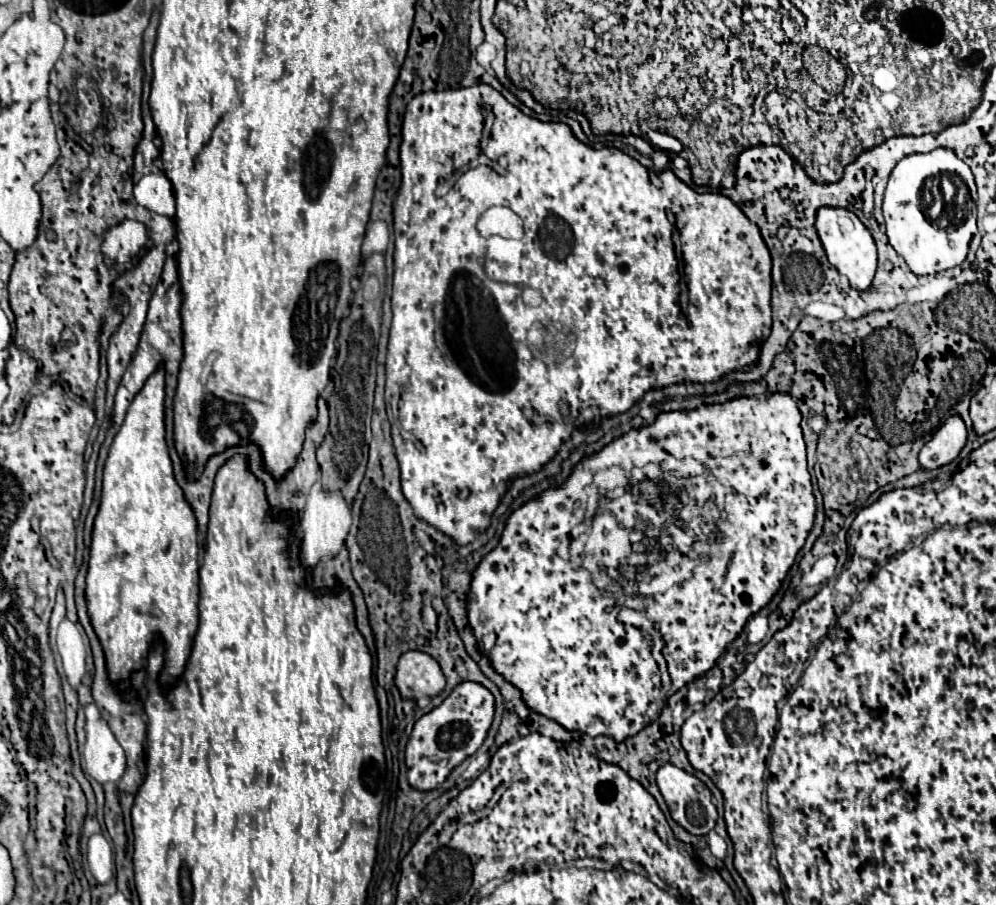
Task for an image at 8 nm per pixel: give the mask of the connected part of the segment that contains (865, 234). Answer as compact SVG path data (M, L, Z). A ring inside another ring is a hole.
M821 208L817 212L817 232L821 238L821 244L827 252L829 262L839 270L839 274L849 278L849 284L855 290L867 290L873 282L875 268L877 268L877 248L871 232L865 228L865 224L845 208Z

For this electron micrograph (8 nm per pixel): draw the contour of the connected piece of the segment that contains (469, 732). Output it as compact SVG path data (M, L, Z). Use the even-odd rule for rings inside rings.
M469 680L457 684L453 692L441 702L441 706L433 708L429 714L423 714L413 726L405 748L409 784L417 790L437 788L457 764L479 750L493 722L493 714L495 698L485 686Z

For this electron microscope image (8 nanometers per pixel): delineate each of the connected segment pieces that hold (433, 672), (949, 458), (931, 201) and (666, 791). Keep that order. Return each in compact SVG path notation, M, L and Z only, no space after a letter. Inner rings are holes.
M405 652L397 662L395 684L403 698L435 696L445 688L445 676L439 664L425 652Z
M951 416L939 426L933 438L925 442L925 446L921 448L921 454L919 454L921 466L933 470L953 462L963 450L965 440L967 440L965 422L961 420L961 416Z
M945 148L907 158L897 162L885 188L883 216L889 244L917 276L959 266L969 252L973 232L977 232L977 190L973 174L963 160Z
M665 764L657 770L657 784L659 784L659 790L661 790L667 806L669 806L673 820L679 822L687 832L703 836L713 830L713 826L717 822L717 810L715 810L715 804L711 802L713 794L697 776L677 768L675 764Z

